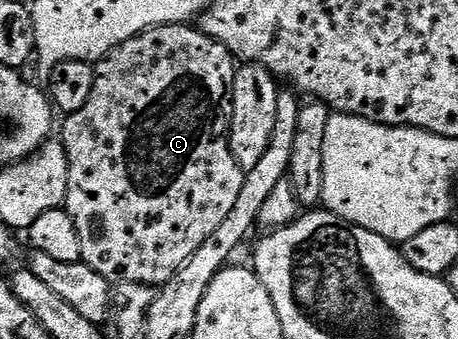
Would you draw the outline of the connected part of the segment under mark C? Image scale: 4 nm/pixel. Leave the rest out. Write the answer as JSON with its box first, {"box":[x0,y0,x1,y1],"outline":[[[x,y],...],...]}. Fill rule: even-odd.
{"box":[61,24,245,288],"outline":[[[191,24],[173,26],[155,26],[152,30],[141,32],[125,44],[113,48],[104,58],[94,63],[95,79],[93,80],[93,96],[89,96],[89,104],[81,108],[81,112],[66,115],[63,121],[61,141],[69,160],[69,180],[67,181],[67,200],[65,209],[69,217],[77,224],[77,232],[81,236],[83,256],[81,261],[93,268],[100,276],[112,284],[128,282],[129,284],[145,284],[152,288],[162,287],[164,282],[173,280],[185,264],[221,228],[225,216],[233,212],[233,204],[237,204],[237,195],[241,192],[241,184],[245,172],[237,164],[231,151],[231,89],[235,83],[237,59],[231,55],[217,40],[205,36],[203,31]]]}

